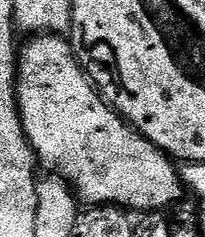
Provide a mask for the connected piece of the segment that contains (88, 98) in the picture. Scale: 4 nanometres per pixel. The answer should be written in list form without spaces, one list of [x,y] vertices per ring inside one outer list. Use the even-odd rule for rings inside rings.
[[[34,35],[16,57],[16,96],[24,135],[39,166],[57,175],[74,190],[77,200],[90,207],[166,211],[184,194],[179,170],[167,154],[119,115],[95,89],[74,55],[73,44],[62,35]]]

